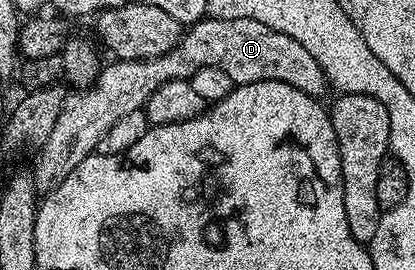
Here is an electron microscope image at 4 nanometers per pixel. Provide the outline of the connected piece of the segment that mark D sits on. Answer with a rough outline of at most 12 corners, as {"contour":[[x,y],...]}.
{"contour":[[207,17],[177,47],[115,59],[68,92],[33,168],[50,191],[163,83],[221,67],[235,85],[327,76],[257,19]]}

